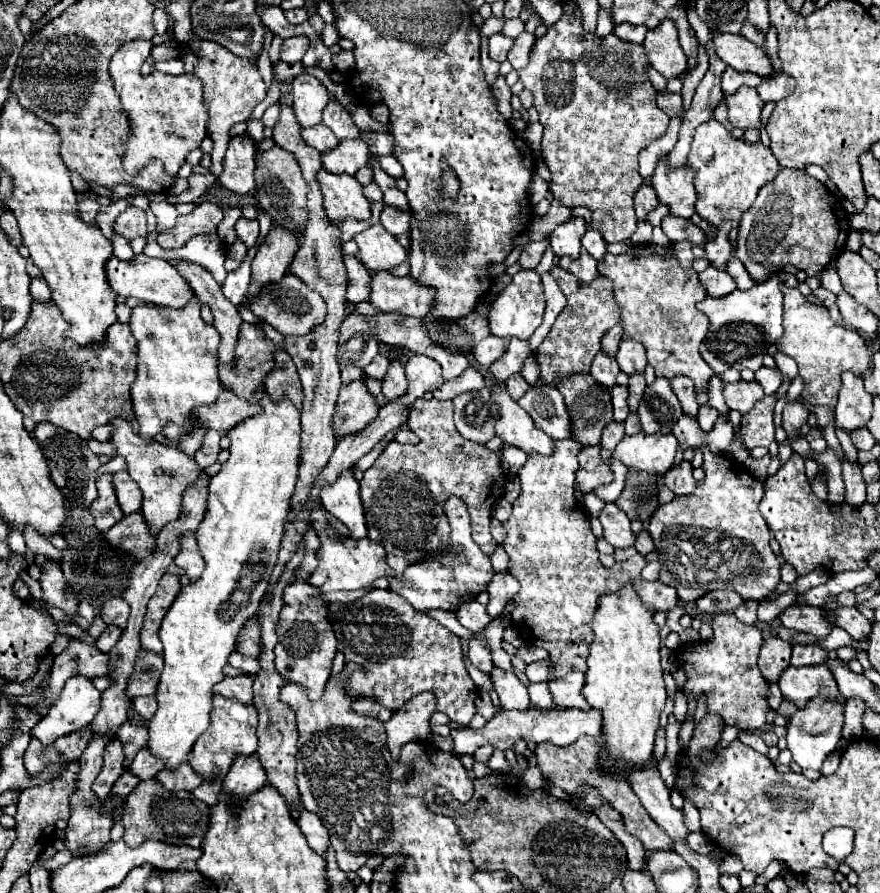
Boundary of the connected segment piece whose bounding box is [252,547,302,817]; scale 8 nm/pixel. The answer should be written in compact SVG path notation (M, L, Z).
M298 547L298 553L294 555L294 561L290 561L290 565L286 565L286 577L282 577L282 585L278 585L278 593L274 593L274 601L270 601L270 605L266 605L266 613L262 613L262 655L260 655L260 667L262 671L254 677L254 701L252 705L258 711L258 759L262 763L262 767L266 769L268 775L268 783L274 785L278 789L278 793L286 799L292 817L296 817L296 807L298 807L298 787L296 787L296 725L294 725L294 711L290 709L290 705L280 701L280 689L284 685L284 679L280 677L280 673L274 667L274 645L276 645L276 631L274 625L278 621L280 609L282 609L282 589L286 587L286 583L292 581L292 573L294 569L300 565L302 559L302 549Z

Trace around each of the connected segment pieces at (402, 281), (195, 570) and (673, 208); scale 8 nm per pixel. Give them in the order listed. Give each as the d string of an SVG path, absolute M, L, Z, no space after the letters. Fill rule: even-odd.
M390 271L374 273L370 303L384 313L424 319L434 305L436 291L430 285L418 283L410 275L396 277Z
M184 533L178 537L180 539L180 553L174 557L174 563L178 567L184 569L186 577L190 581L196 581L202 575L202 557L198 553L198 545L196 545L196 537L194 533Z
M660 157L652 175L652 187L656 189L660 203L666 203L670 207L670 213L676 217L690 219L694 213L696 191L692 179L694 169L688 163L680 167L670 167L668 157Z

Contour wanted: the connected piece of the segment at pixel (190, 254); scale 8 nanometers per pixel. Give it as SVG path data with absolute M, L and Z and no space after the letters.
M218 235L194 237L180 249L162 249L156 241L152 241L152 243L146 243L142 253L150 255L150 257L162 257L166 261L170 261L174 257L188 259L188 261L194 261L194 263L202 265L204 269L208 269L220 285L226 279L226 269L224 269L226 255L224 255L224 245Z

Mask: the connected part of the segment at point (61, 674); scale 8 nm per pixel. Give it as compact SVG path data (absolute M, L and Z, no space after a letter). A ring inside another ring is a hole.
M74 639L60 655L56 655L54 665L52 665L50 675L48 675L48 685L42 689L44 697L28 709L38 713L40 717L46 717L48 709L60 697L60 691L70 677L84 675L84 677L92 679L92 677L102 677L108 671L110 671L108 653L102 653L94 645L88 645L84 641Z

